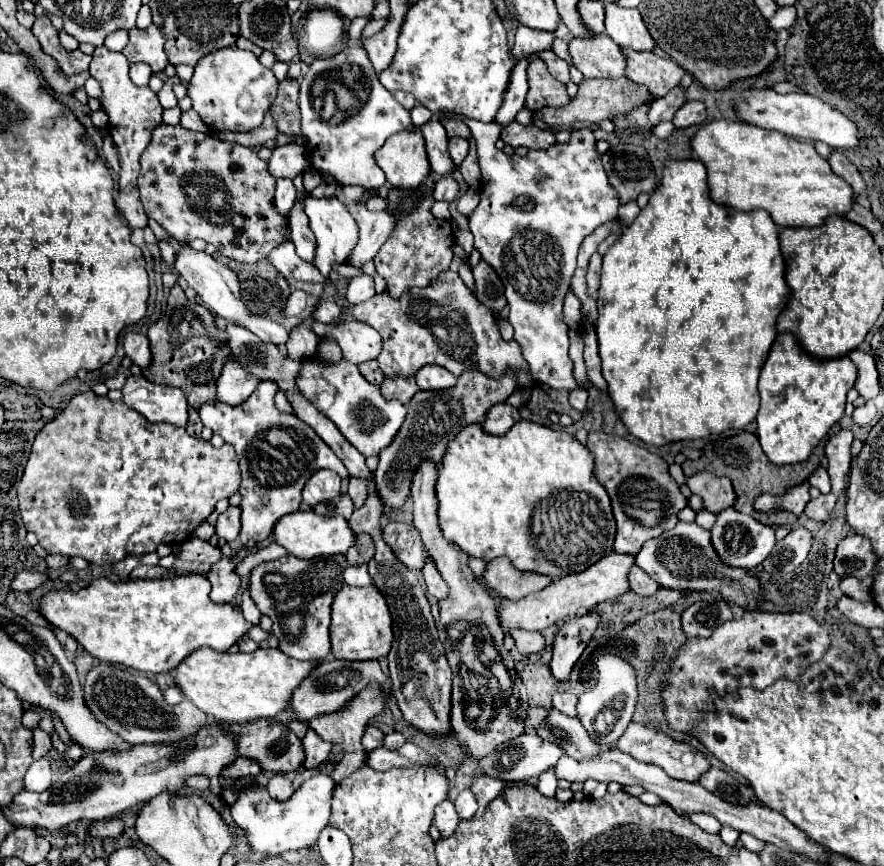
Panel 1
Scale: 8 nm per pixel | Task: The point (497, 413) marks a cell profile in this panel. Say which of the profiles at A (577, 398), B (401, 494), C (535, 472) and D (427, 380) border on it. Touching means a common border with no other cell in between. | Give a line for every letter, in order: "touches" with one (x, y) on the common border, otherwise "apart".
A: apart
B: touches (491, 407)
C: touches (502, 433)
D: apart

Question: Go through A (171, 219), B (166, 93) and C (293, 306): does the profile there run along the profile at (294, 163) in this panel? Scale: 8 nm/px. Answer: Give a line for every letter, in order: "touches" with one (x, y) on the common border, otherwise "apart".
A: touches (270, 171)
B: apart
C: apart

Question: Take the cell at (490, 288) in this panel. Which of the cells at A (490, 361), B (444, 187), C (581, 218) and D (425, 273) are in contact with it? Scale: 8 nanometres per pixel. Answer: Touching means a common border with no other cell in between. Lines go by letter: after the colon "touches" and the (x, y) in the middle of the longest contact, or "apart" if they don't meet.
A: touches (484, 305)
B: apart
C: touches (499, 277)
D: apart

